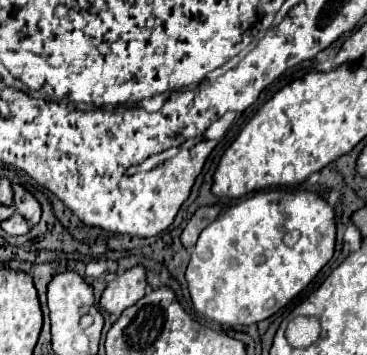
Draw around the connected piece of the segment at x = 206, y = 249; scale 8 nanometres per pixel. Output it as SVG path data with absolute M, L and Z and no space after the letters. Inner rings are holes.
M258 191L208 225L186 267L194 309L222 325L256 325L288 305L334 255L334 209L308 191Z

